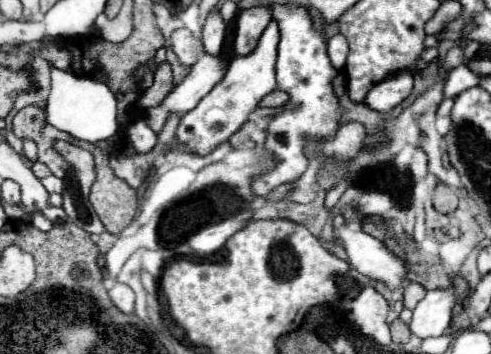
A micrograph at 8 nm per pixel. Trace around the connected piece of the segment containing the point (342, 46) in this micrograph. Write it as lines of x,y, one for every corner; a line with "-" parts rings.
340,33
334,35
330,41
328,41
328,57
330,57
330,63
336,71
342,71
344,65
346,65
346,57
348,57
348,41
346,37
342,37

